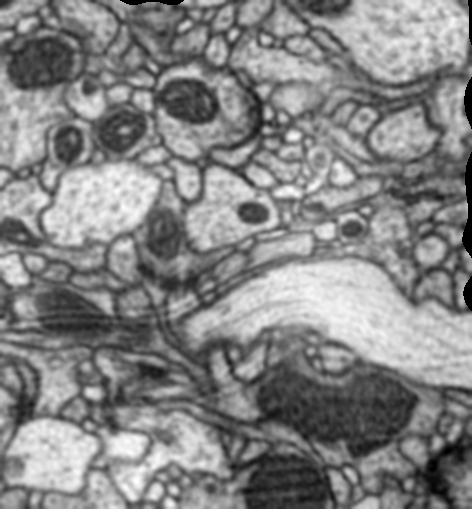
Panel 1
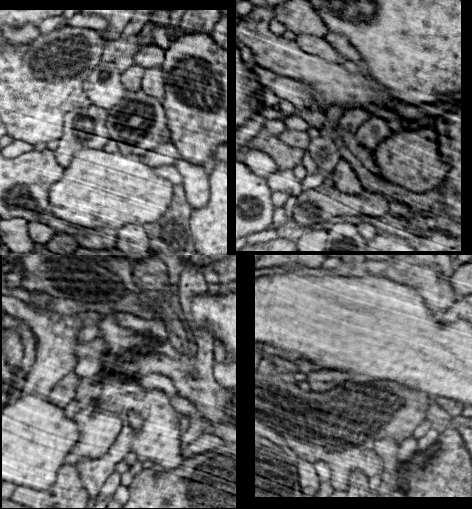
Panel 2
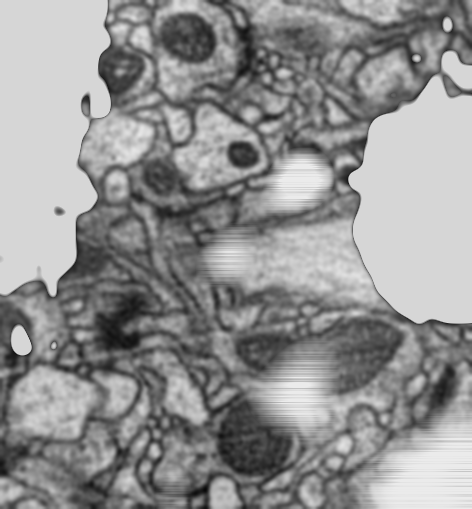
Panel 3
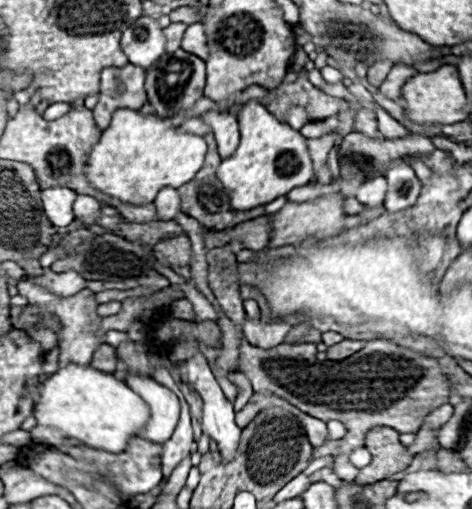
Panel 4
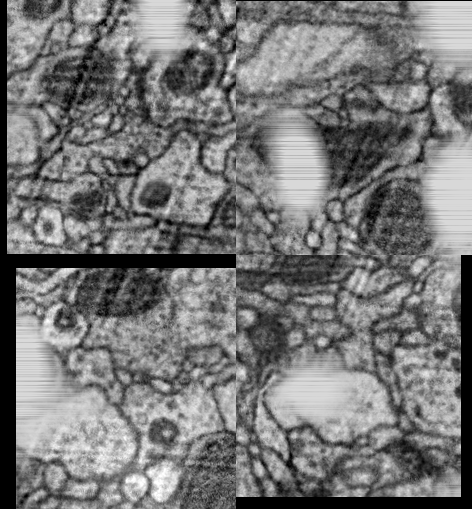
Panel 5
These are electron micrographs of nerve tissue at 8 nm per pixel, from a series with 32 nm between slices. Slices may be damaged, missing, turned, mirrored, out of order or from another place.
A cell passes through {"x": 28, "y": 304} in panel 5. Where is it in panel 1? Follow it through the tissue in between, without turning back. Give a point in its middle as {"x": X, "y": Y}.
{"x": 144, "y": 79}

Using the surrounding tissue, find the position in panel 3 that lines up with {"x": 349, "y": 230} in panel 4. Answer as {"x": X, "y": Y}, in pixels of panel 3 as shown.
{"x": 307, "y": 212}

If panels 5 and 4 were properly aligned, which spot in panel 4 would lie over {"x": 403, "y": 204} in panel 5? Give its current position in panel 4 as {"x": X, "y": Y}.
{"x": 269, "y": 433}

